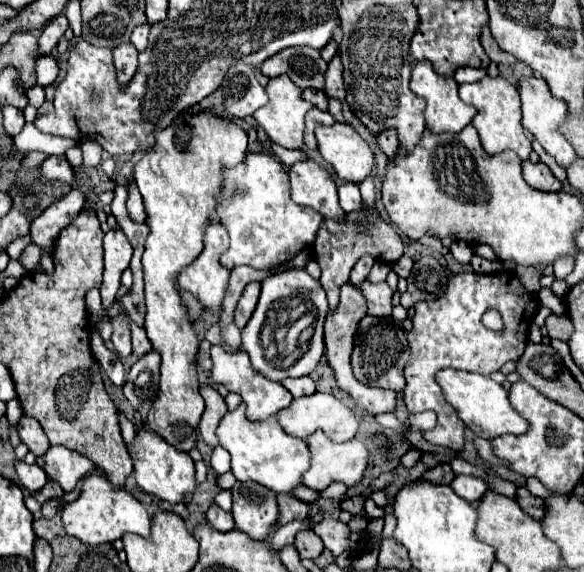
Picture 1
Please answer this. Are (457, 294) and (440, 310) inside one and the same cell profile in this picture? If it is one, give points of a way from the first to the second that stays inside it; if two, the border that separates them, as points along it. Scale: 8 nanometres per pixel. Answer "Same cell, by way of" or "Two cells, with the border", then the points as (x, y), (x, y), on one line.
Same cell, by way of (442, 312)

